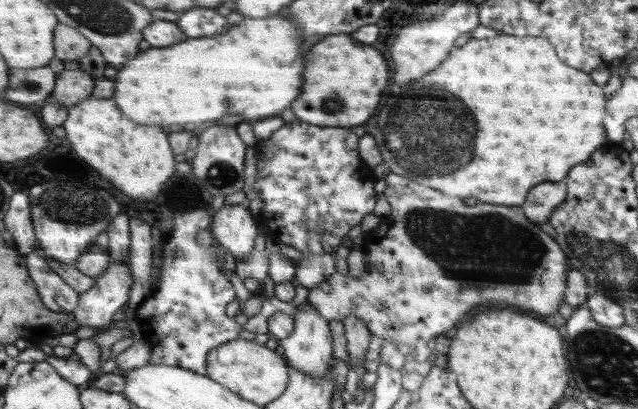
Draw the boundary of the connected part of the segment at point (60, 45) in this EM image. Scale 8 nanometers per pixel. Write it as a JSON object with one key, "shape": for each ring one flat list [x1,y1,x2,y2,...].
{"shape":[[60,23,56,32,56,55,63,61,79,61,89,55,93,43,79,29]]}

